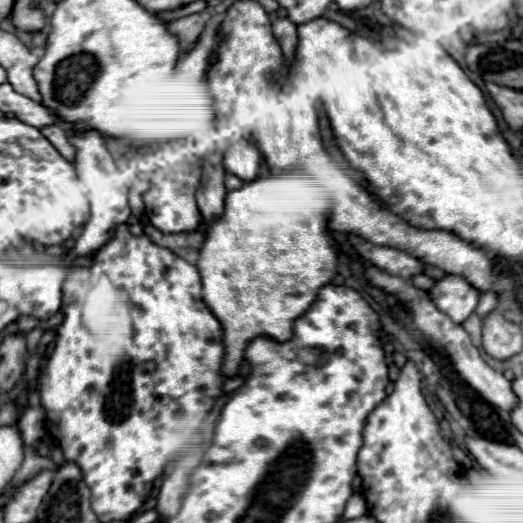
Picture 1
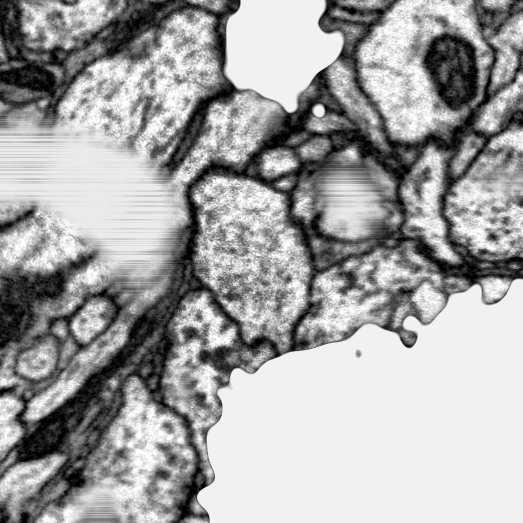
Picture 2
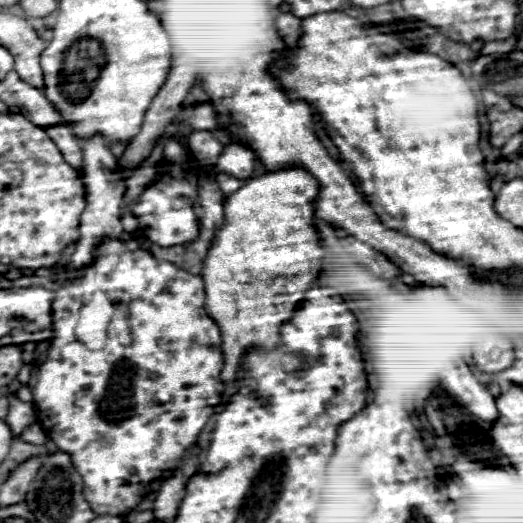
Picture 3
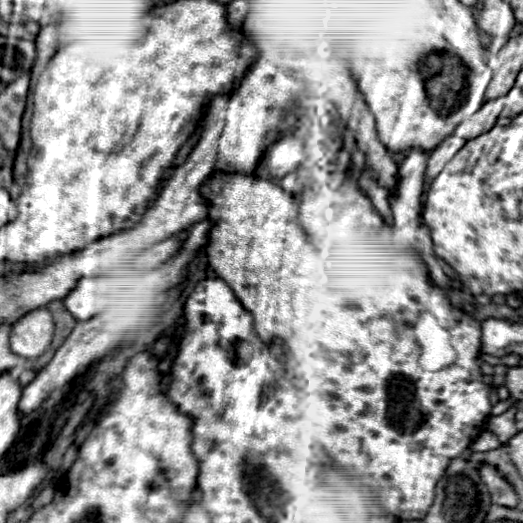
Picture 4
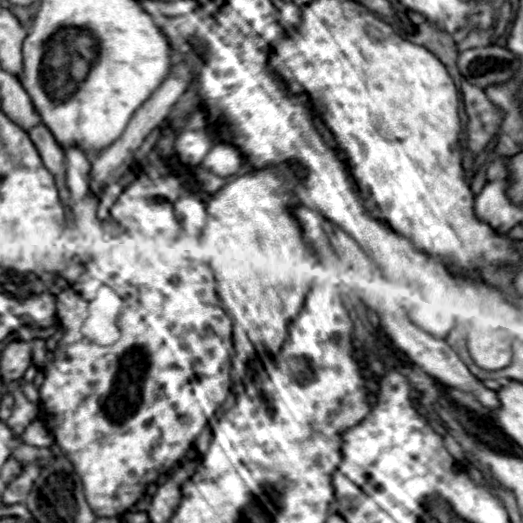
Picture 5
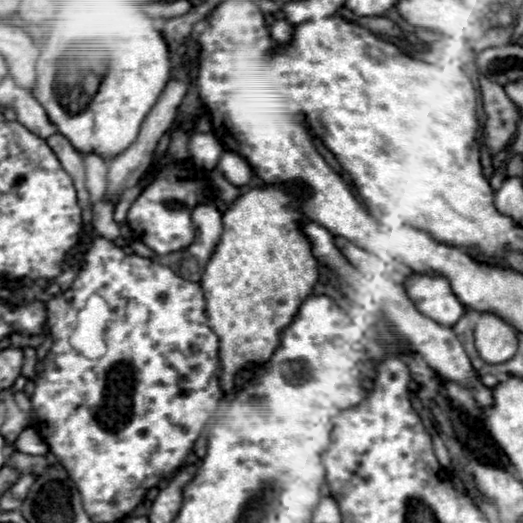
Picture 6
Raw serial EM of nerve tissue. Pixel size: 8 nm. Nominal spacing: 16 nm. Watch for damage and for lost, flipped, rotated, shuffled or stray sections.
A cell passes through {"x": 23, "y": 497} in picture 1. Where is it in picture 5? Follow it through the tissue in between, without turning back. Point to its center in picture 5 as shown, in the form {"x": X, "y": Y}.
{"x": 16, "y": 491}

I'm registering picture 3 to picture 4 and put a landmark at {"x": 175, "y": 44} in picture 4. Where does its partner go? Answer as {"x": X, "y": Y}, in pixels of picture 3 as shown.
{"x": 347, "y": 57}

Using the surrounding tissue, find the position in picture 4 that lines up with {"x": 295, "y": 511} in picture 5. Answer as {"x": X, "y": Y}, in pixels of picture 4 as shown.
{"x": 233, "y": 496}

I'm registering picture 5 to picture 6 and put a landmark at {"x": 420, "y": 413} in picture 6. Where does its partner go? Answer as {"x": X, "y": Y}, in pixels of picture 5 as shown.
{"x": 426, "y": 416}

